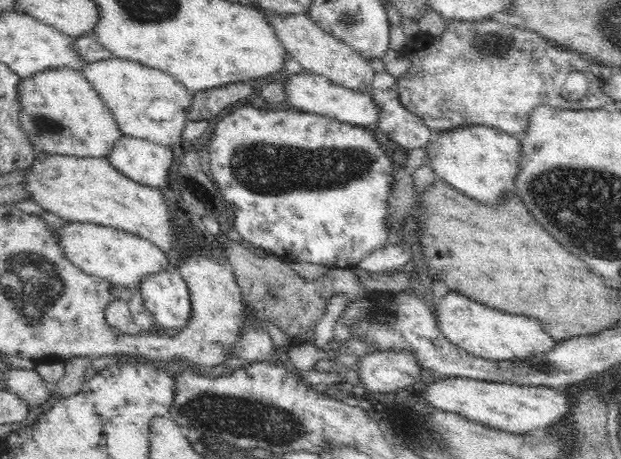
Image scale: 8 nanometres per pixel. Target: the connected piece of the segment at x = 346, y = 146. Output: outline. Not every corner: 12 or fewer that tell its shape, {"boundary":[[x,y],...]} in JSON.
{"boundary":[[232,108],[212,179],[245,244],[354,268],[396,164],[364,129]]}

